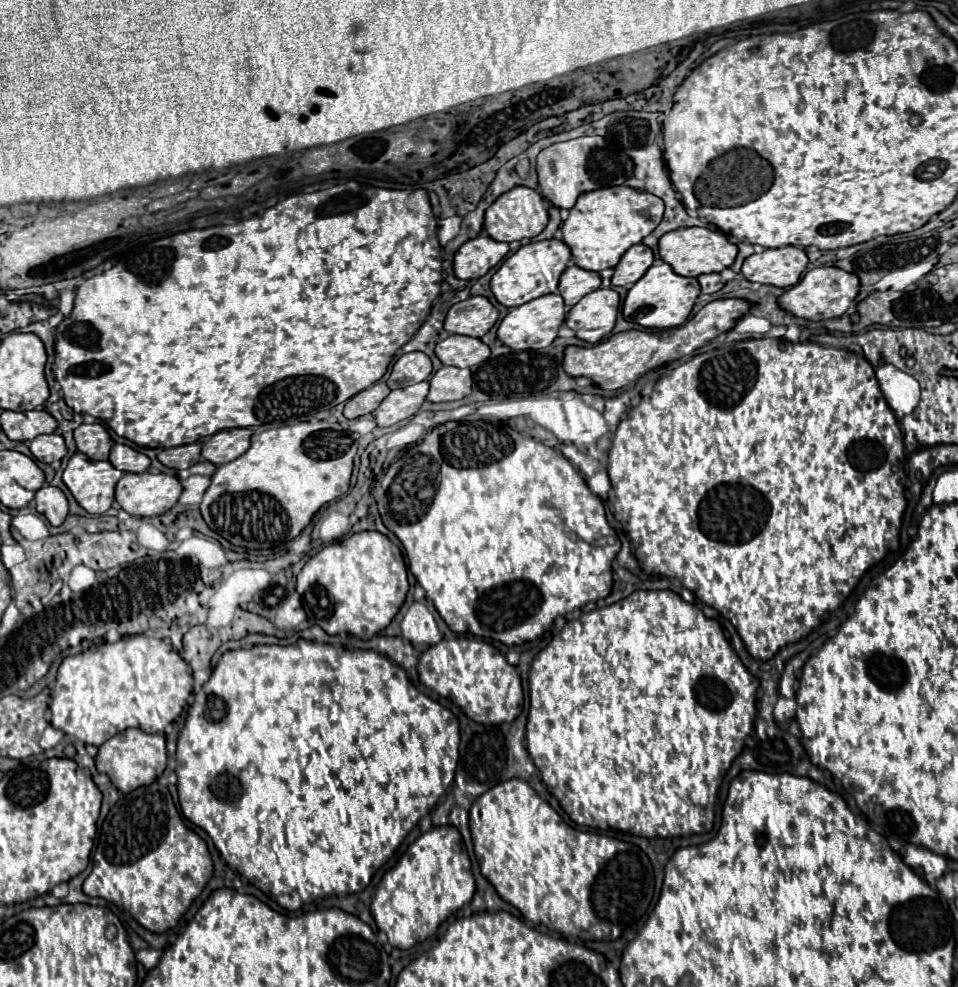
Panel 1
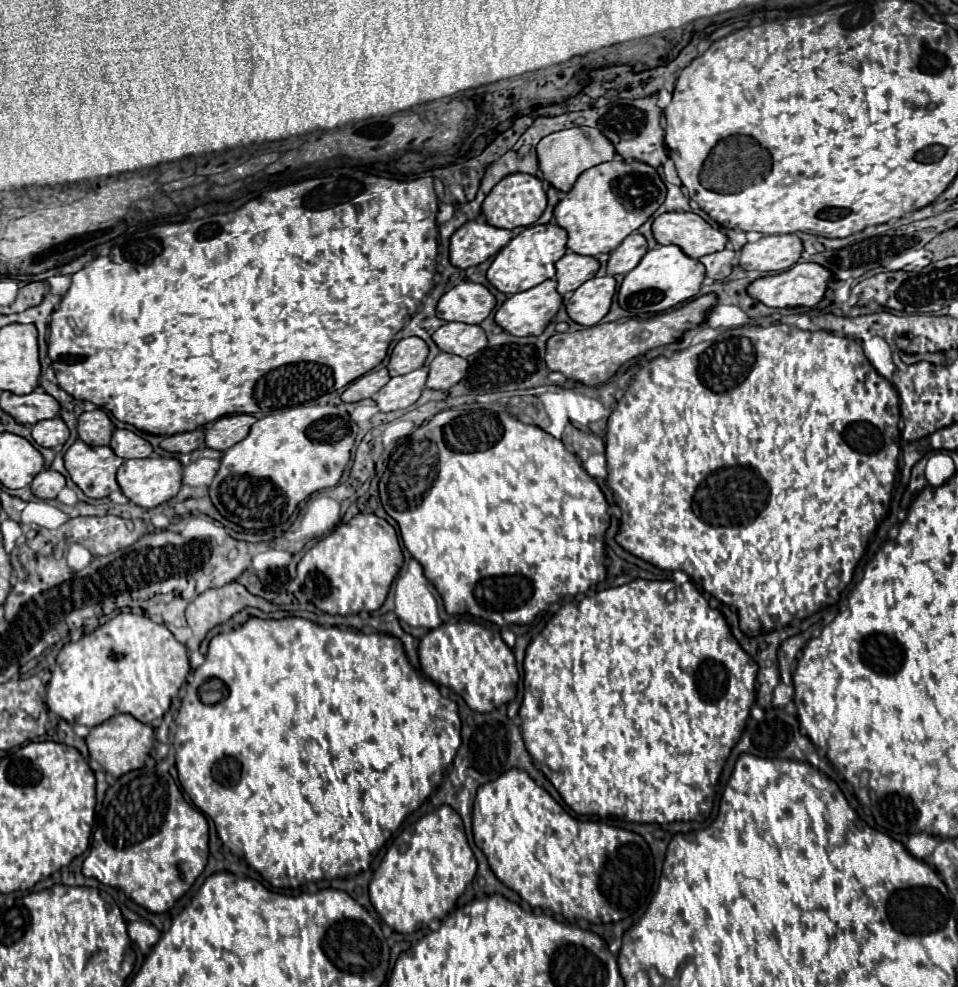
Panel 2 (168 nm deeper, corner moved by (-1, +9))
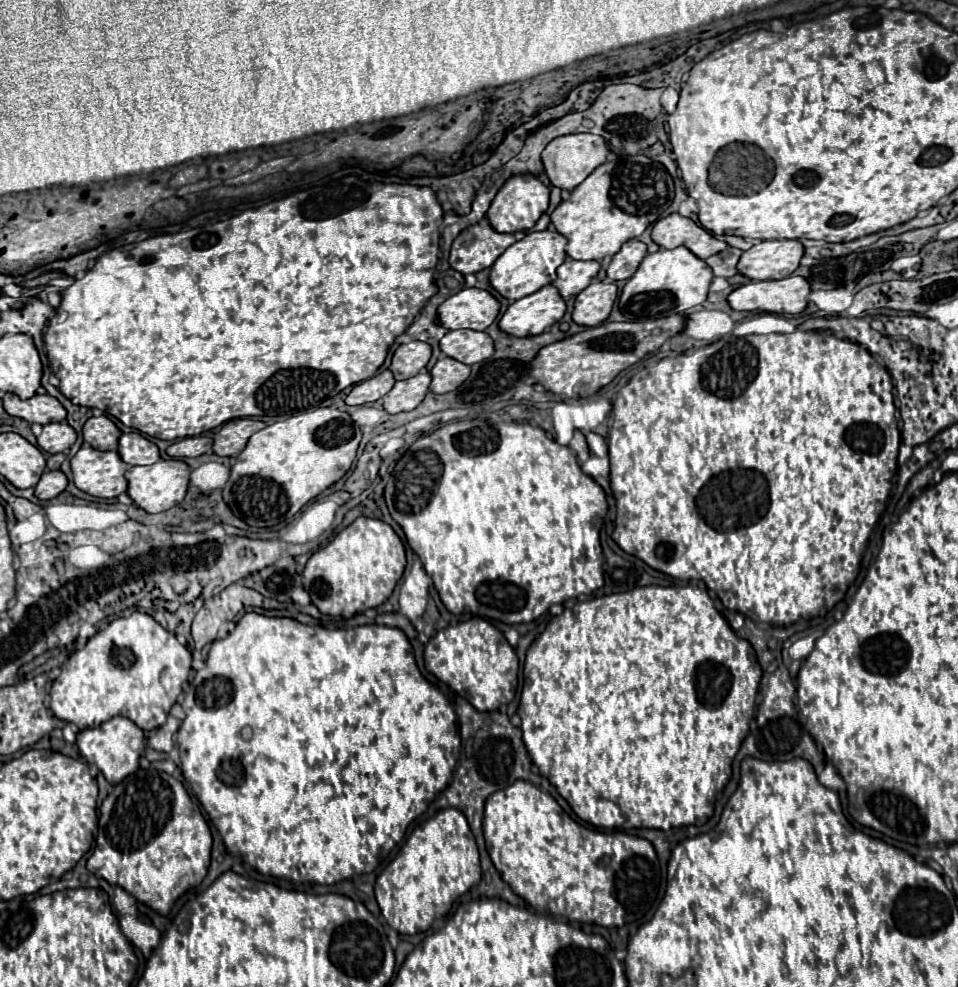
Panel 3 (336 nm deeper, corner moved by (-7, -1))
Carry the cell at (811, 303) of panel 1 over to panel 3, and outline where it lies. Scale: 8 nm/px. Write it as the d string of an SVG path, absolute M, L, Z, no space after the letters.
M801 276L781 280L747 282L735 288L727 302L737 312L771 312L771 314L801 314L807 306L811 286Z

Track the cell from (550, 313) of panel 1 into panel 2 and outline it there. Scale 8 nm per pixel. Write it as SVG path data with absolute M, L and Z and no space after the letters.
M545 280L545 282L541 282L535 288L529 288L525 292L509 296L503 302L503 306L497 310L495 322L503 330L507 330L509 334L513 334L513 336L537 336L555 318L555 314L559 312L561 304L563 304L563 298L557 292L557 280Z

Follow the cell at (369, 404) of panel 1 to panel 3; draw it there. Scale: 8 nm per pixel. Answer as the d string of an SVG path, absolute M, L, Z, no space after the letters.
M383 370L379 374L375 374L373 378L367 378L365 382L359 382L353 386L353 390L347 394L345 402L349 406L361 406L361 404L369 404L369 402L377 402L379 398L383 398L395 384L395 378L391 374L391 370Z

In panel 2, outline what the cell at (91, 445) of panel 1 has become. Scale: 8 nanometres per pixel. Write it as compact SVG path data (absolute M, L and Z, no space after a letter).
M101 408L93 412L83 412L79 416L77 432L79 432L79 438L89 446L107 446L113 430L115 430L113 422Z

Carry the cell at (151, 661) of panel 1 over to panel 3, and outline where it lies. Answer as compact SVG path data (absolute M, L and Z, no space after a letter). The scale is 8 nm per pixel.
M133 612L129 618L113 620L105 630L99 630L85 648L73 652L61 674L51 686L51 704L53 714L65 722L77 724L79 730L87 730L99 726L113 716L125 716L133 720L141 730L153 730L165 724L169 708L177 702L177 696L183 690L183 682L191 672L191 652L187 646L179 644L175 634L167 632L159 622L155 622L149 614Z

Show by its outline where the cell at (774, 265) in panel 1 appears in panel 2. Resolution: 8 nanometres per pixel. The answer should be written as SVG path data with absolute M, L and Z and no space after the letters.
M797 234L763 236L755 244L745 244L739 252L739 266L747 272L785 272L801 258L803 244Z

